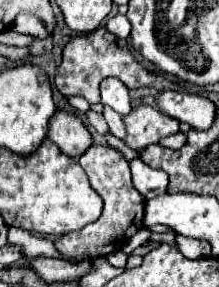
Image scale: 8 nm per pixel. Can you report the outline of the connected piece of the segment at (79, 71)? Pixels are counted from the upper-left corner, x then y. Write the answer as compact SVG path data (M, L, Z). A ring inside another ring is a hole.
M104 25L98 27L92 33L78 35L74 37L66 47L64 47L64 59L56 69L56 87L64 97L80 95L90 103L98 103L98 85L106 77L116 77L122 83L128 85L128 89L138 89L138 87L152 87L156 91L168 89L168 79L164 75L158 75L154 71L148 71L144 65L140 65L128 49L128 41L116 37L110 33Z

